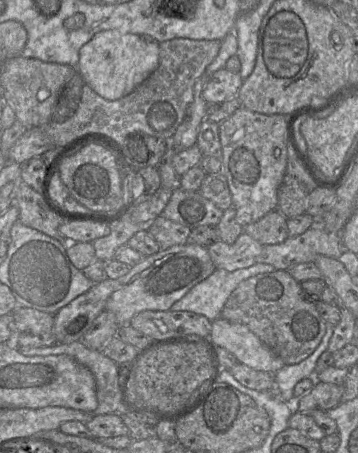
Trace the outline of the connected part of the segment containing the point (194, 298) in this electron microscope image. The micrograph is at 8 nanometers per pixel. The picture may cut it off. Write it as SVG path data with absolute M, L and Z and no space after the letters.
M256 263L248 268L235 271L216 269L176 301L170 310L193 312L203 315L213 322L221 316L227 299L240 282L274 270L276 269L273 265L265 263Z

